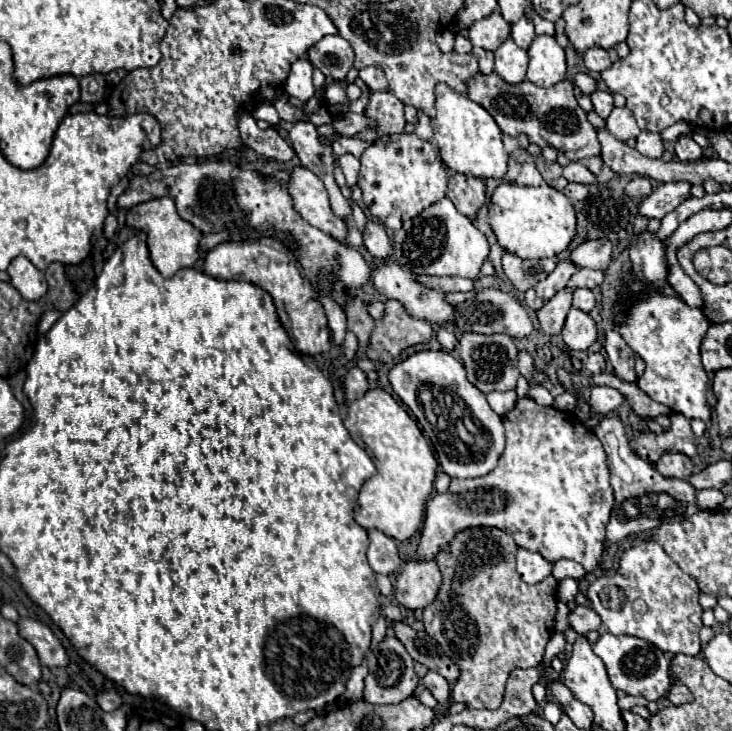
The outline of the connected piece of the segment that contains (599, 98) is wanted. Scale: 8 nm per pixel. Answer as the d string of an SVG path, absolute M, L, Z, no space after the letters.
M595 90L595 92L591 94L591 100L593 100L595 112L597 112L603 120L607 120L607 116L609 116L611 110L613 110L613 94L611 94L611 92Z

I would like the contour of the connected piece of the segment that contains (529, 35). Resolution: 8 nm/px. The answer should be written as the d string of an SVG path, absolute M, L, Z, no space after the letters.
M523 16L519 22L515 22L511 26L511 38L515 40L515 44L523 50L527 50L535 38L535 28L533 28L533 20L531 16Z

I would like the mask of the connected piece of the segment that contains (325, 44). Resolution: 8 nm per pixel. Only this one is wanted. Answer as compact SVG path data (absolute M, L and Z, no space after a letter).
M339 34L321 38L315 46L309 48L307 54L311 64L319 68L325 76L331 76L333 80L345 80L355 60L355 52L351 44Z

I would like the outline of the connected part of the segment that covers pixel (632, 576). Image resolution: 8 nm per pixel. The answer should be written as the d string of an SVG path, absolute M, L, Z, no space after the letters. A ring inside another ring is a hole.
M645 540L626 550L613 578L601 576L587 588L591 608L601 616L603 628L611 634L629 634L643 638L663 652L697 656L701 652L701 614L697 582L683 572L657 544ZM639 600L639 606L635 606Z

